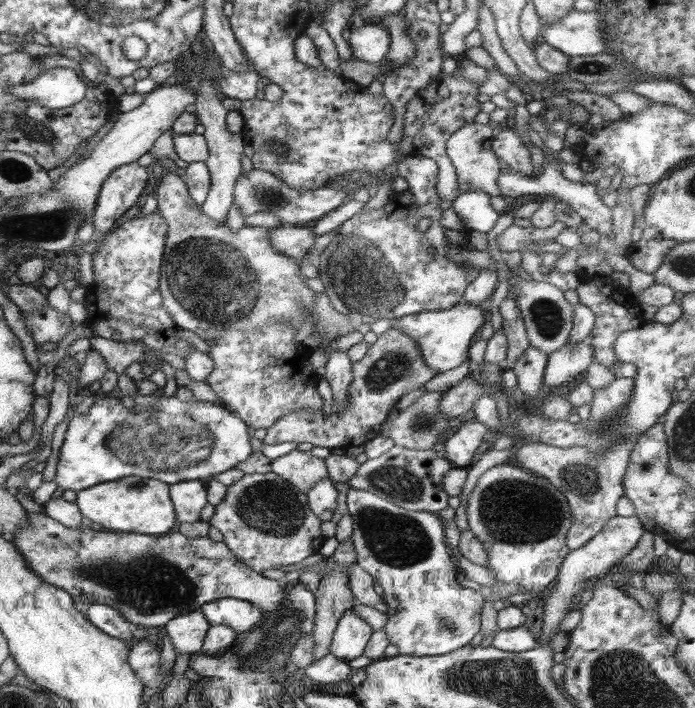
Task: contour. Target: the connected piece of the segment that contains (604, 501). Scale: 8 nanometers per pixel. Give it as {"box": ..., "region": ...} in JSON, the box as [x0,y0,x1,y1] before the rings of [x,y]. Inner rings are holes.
{"box":[516,438,637,550],"region":[[[637,438],[619,441],[598,458],[586,447],[558,448],[548,444],[529,443],[516,450],[516,462],[522,469],[547,478],[566,496],[573,515],[570,531],[566,533],[568,550],[584,546],[606,526],[608,520],[617,515],[618,500],[624,496],[622,481],[636,442]]]}

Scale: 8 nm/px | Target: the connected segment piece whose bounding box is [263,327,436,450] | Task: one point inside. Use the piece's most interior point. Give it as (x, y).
(393, 366)

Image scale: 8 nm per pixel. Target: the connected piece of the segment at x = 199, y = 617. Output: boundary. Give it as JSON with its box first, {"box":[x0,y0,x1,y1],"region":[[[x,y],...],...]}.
{"box":[164,610,210,655],"region":[[[196,610],[172,618],[164,625],[164,630],[170,636],[176,653],[191,655],[201,652],[210,625],[206,616],[200,610]]]}

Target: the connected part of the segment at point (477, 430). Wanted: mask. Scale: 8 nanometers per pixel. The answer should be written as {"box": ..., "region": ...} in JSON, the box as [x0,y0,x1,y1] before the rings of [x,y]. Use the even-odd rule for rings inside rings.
{"box":[444,420,489,468],"region":[[[472,420],[464,422],[458,426],[458,431],[454,436],[448,438],[444,443],[446,460],[454,464],[458,468],[470,468],[472,465],[472,458],[478,450],[478,446],[486,439],[489,431],[488,428]]]}

